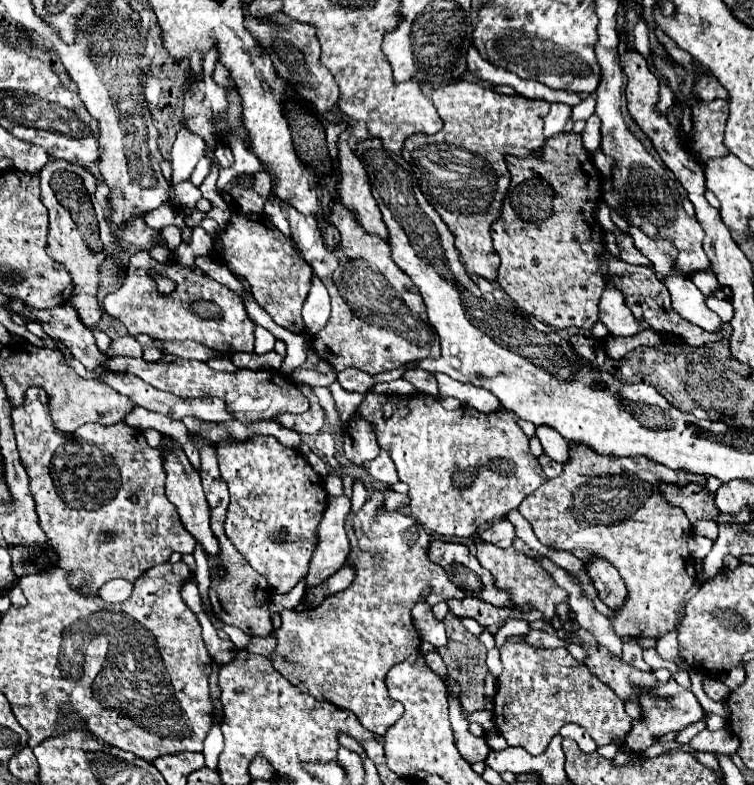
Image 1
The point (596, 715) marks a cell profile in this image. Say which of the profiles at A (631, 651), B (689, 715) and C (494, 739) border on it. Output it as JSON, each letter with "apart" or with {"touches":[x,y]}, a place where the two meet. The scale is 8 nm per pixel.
{"A":"apart","B":{"touches":[627,732]},"C":{"touches":[501,735]}}

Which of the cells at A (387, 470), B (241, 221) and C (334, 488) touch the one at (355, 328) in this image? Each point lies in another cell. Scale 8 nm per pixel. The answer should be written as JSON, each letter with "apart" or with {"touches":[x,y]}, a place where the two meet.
{"A":"apart","B":{"touches":[308,266]},"C":"apart"}

